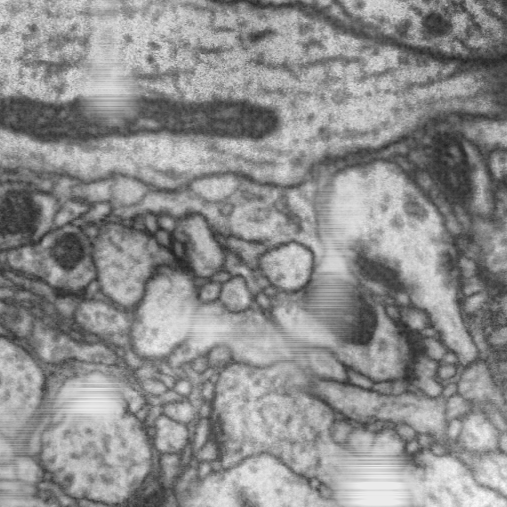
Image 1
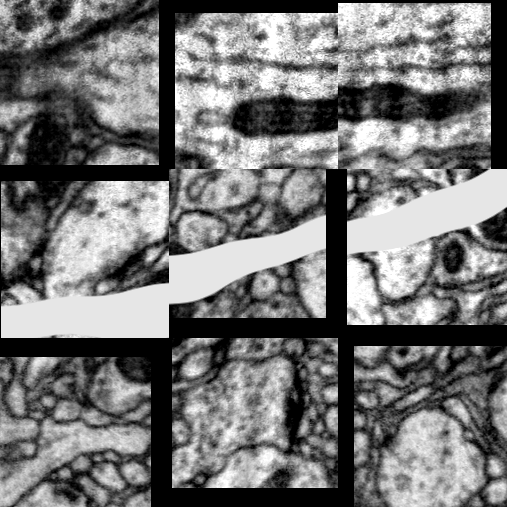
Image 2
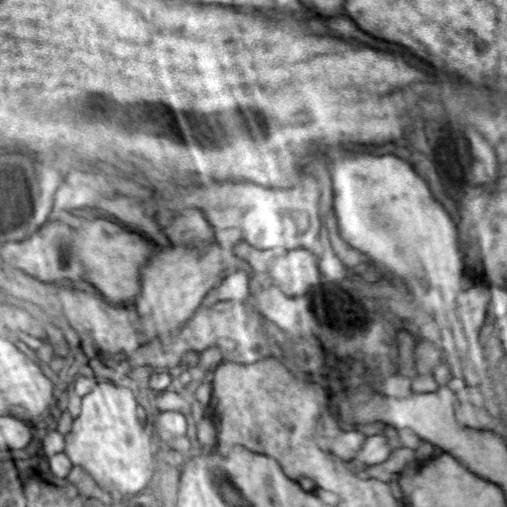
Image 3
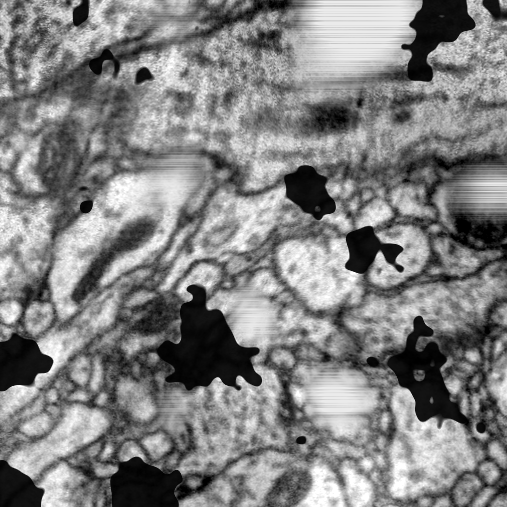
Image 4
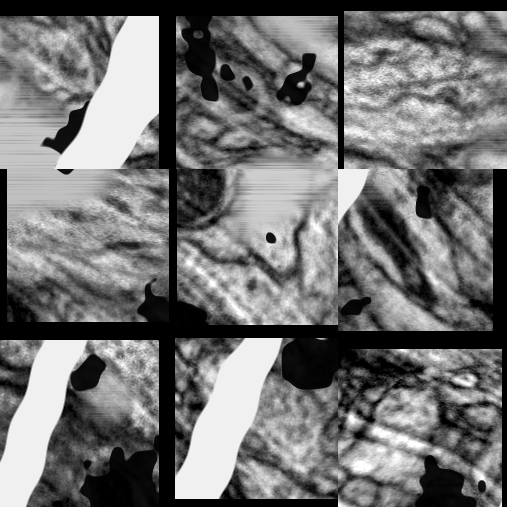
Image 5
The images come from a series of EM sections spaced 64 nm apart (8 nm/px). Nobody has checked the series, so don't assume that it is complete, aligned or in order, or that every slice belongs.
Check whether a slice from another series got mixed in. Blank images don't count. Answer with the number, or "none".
none

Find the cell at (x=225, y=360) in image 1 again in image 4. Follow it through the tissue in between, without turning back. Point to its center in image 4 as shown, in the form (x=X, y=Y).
(x=284, y=359)

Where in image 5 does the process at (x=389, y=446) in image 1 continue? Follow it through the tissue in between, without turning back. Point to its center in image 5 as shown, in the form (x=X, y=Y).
(x=235, y=139)

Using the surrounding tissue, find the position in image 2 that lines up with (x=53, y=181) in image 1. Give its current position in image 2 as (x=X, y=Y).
(x=431, y=164)

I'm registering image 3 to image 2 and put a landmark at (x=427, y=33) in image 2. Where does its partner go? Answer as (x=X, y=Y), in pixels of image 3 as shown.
(x=59, y=38)

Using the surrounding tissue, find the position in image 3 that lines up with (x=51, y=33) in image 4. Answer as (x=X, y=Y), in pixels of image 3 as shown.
(x=458, y=31)

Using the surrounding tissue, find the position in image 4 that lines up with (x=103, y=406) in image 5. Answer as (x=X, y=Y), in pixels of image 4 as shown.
(x=71, y=64)

